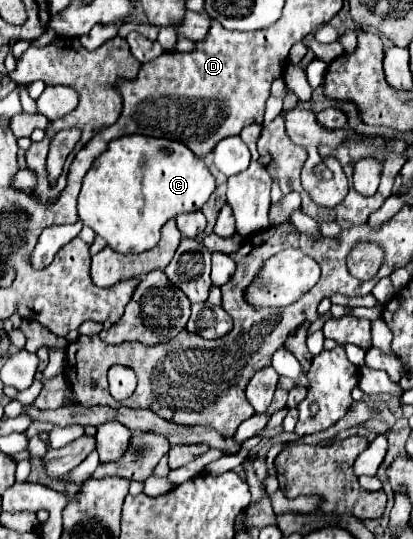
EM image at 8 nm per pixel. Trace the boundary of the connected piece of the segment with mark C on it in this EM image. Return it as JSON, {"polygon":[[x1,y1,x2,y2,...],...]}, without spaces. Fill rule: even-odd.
{"polygon":[[125,135,109,143,109,149,101,153,81,183,77,199,79,221,101,235,107,245,117,253,143,253,159,243,161,227,179,213,199,211,201,205,215,191,215,179,201,159,197,159,187,145,171,139,155,139,145,135]]}

